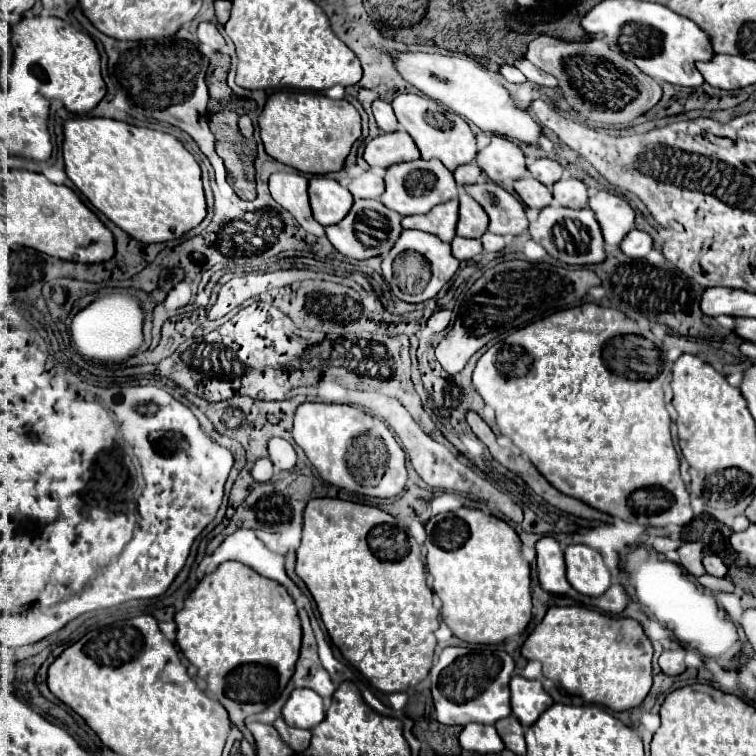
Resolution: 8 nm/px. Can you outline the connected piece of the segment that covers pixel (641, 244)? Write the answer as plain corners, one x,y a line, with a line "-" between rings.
639,229
629,231
627,237
621,241
621,251
623,251
627,257
641,259
641,257
645,257
651,249
653,249
653,239
651,239
651,235
645,233
645,231
639,231

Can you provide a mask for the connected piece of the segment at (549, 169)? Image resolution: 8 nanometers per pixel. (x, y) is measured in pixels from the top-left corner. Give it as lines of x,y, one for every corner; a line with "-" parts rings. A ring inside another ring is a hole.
537,159
529,165
529,173
547,187
553,187
565,173
565,167
553,159

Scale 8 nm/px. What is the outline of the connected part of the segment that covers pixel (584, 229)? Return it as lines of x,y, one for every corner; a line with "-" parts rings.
545,207
539,217
529,225
529,233
533,241
545,247
545,251
569,265
589,265
605,261
605,241
601,235
601,227
595,221
595,213
589,207
585,209
569,209
569,207

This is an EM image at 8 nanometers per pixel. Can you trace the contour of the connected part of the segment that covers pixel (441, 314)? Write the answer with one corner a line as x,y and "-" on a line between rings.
439,309
439,311
435,311
435,313
429,317
427,327
429,327
433,333
439,333
439,331
443,331
443,329
449,325
449,321
451,321
451,311
449,311
449,309

